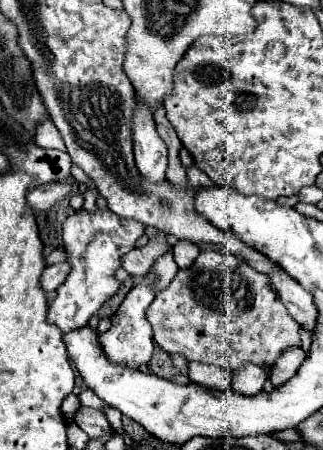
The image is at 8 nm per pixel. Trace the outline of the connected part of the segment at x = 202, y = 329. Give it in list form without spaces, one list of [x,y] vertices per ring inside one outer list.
[[[202,250],[190,268],[178,270],[170,286],[156,294],[154,302],[148,306],[146,318],[152,324],[154,340],[168,354],[182,354],[186,360],[214,364],[226,370],[238,370],[246,360],[258,366],[272,366],[286,348],[300,344],[298,322],[290,318],[288,310],[278,300],[276,290],[268,284],[268,278],[264,274],[258,276],[258,272],[240,258],[220,250]]]

